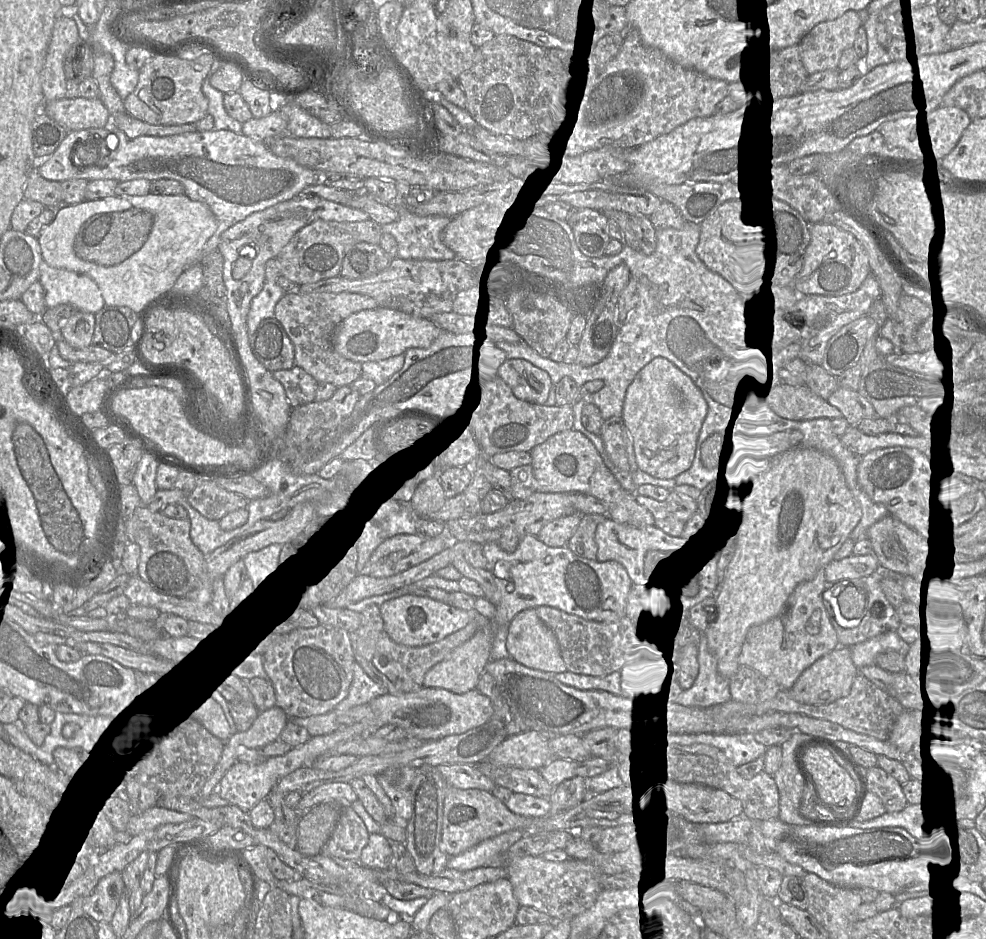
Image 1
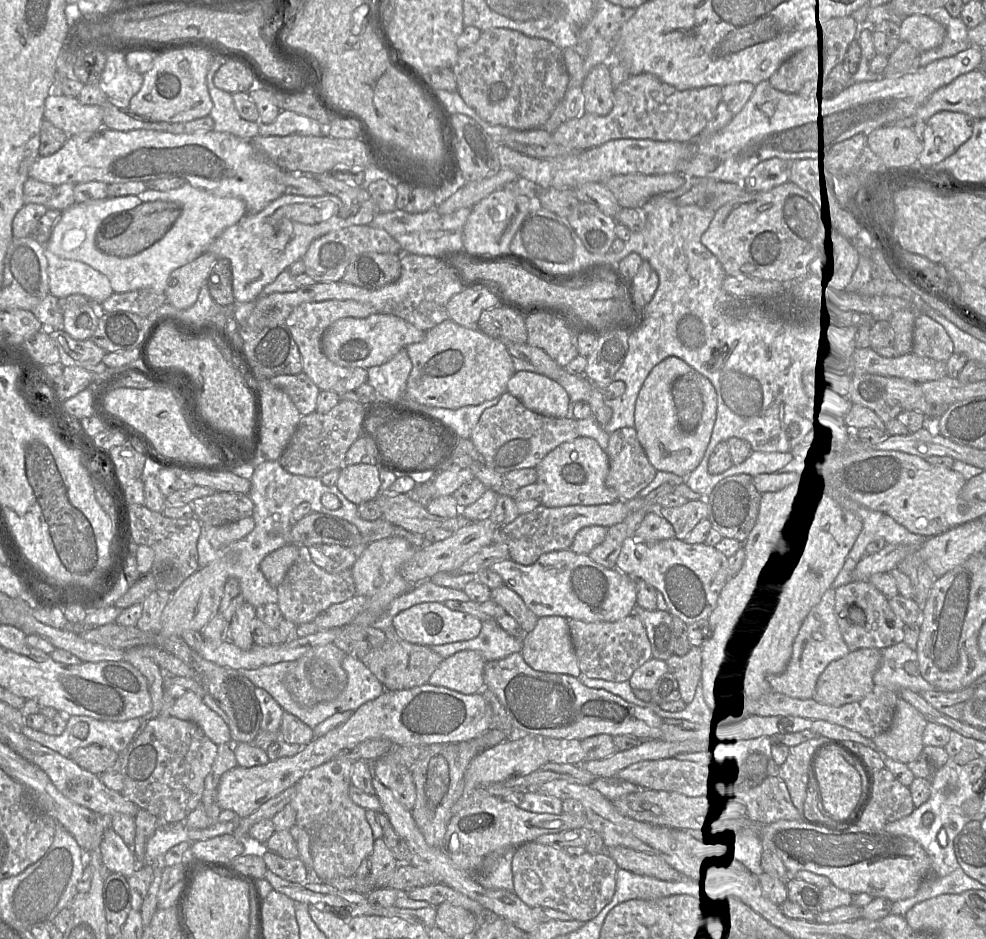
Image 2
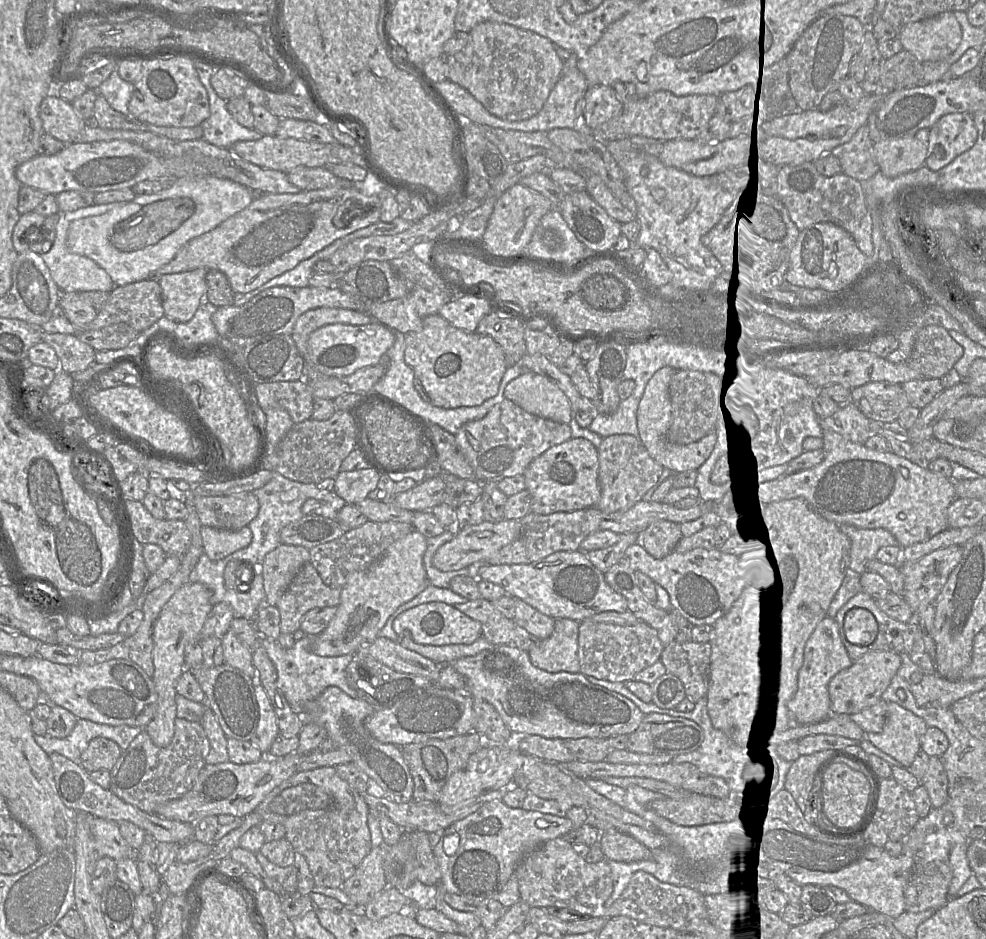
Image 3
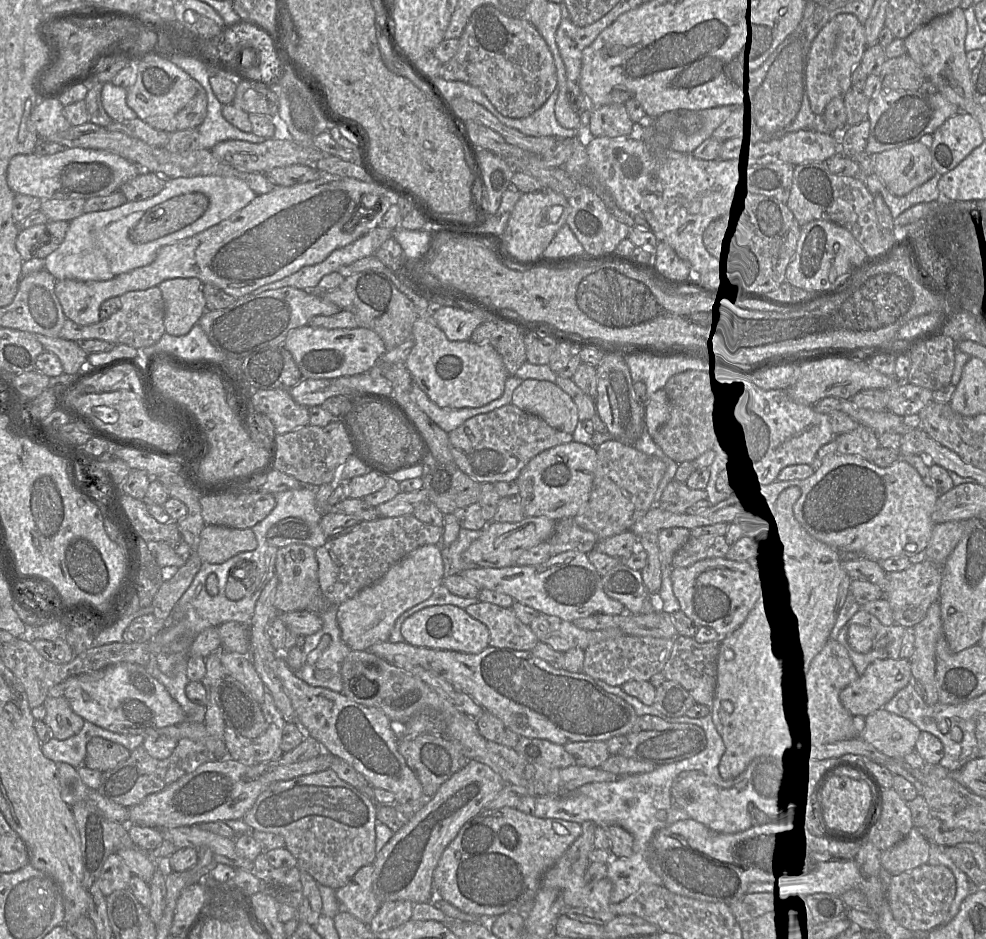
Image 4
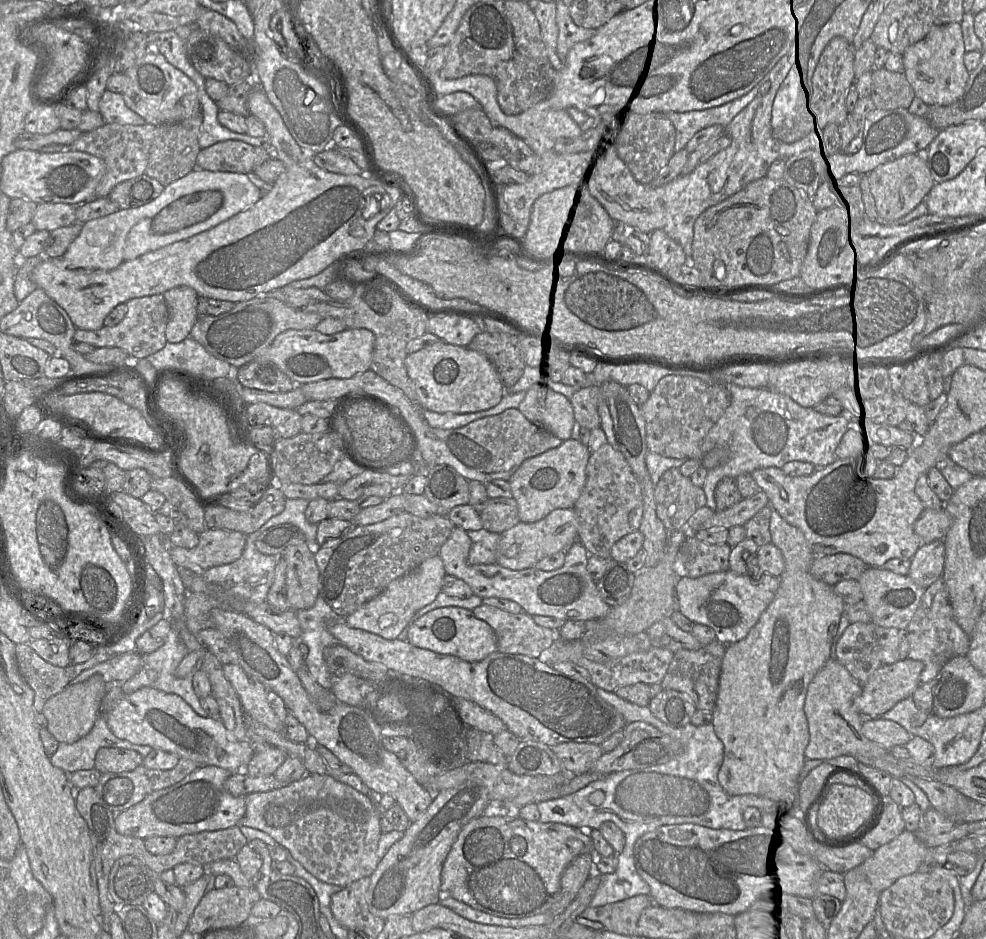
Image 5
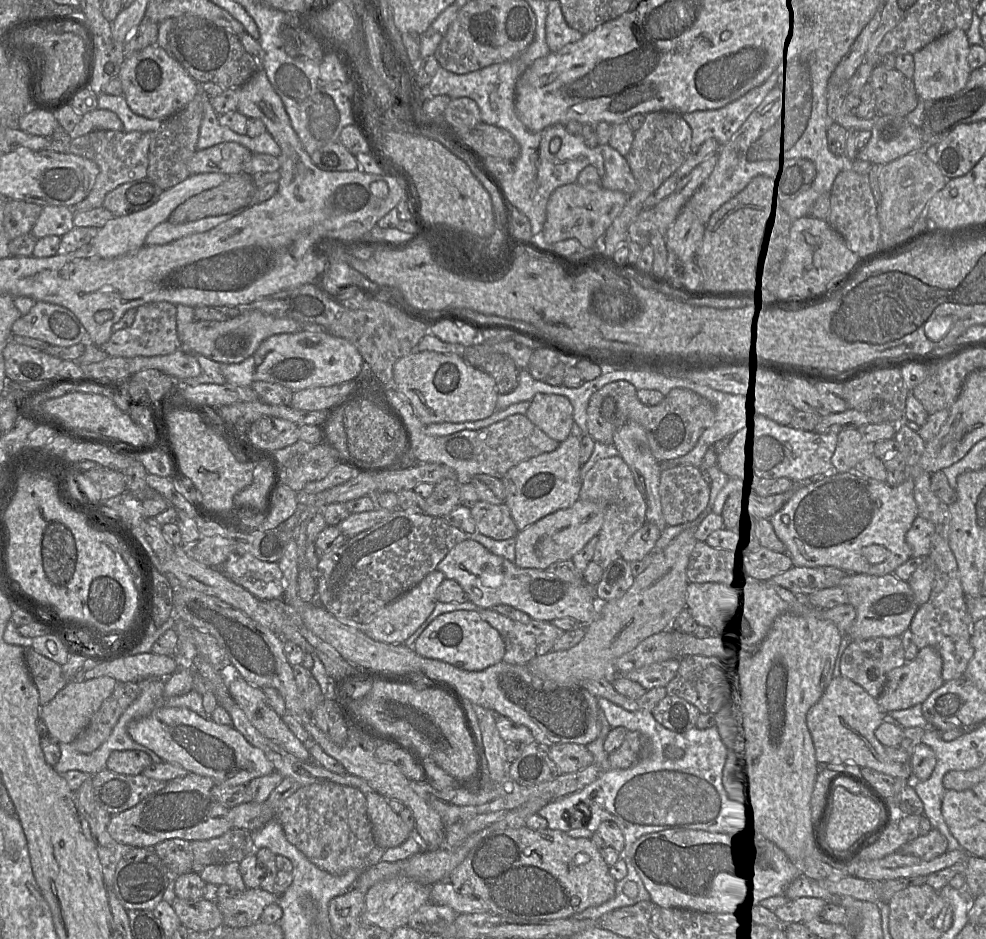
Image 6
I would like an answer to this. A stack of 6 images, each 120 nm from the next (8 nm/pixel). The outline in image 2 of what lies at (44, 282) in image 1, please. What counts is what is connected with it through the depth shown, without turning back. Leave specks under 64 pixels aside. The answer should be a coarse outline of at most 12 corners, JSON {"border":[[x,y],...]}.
{"border":[[47,248],[49,292],[81,294],[96,307],[112,295],[109,279]]}

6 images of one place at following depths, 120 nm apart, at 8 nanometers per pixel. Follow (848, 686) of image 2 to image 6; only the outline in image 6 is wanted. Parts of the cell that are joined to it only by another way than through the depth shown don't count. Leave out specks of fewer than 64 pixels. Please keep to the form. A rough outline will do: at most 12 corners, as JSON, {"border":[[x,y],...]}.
{"border":[[924,647],[891,670],[881,711],[922,704],[945,682],[941,655]]}

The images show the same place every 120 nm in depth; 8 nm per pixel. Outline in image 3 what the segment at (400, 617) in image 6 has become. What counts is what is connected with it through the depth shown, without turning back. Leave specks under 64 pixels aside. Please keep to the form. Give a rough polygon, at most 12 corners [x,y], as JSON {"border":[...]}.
{"border":[[427,538],[391,544],[342,588],[314,654],[353,655],[429,584]]}

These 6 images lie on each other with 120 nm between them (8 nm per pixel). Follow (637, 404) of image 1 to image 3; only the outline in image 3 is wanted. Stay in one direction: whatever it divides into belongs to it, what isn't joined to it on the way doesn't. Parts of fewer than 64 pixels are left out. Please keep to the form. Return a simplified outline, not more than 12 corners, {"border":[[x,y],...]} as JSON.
{"border":[[665,366],[648,381],[637,409],[638,439],[676,474],[697,470],[717,442],[714,431],[671,443]]}

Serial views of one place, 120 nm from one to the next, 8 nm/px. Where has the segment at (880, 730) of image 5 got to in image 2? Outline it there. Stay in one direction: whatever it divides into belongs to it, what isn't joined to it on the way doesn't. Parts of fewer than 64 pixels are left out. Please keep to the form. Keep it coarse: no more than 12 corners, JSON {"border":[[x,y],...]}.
{"border":[[898,698],[890,727],[872,739],[907,764],[922,753],[927,723]]}

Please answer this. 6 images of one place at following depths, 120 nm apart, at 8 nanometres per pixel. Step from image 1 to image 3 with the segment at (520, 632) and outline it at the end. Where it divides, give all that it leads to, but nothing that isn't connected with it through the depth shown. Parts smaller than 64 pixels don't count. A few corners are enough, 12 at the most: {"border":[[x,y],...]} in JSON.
{"border":[[555,619],[528,651],[548,673],[580,673],[579,622]]}

